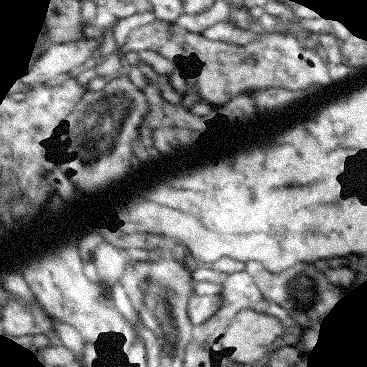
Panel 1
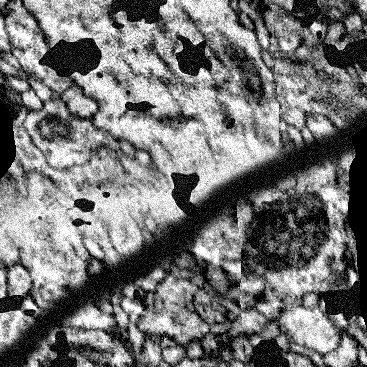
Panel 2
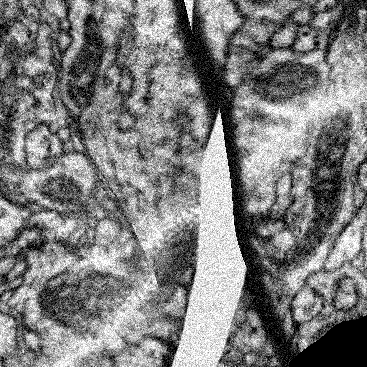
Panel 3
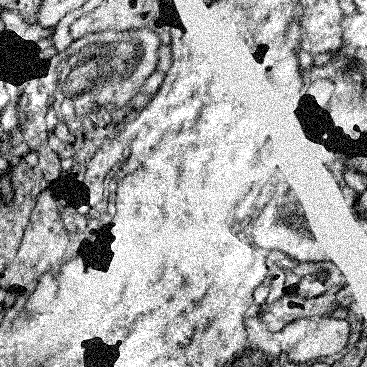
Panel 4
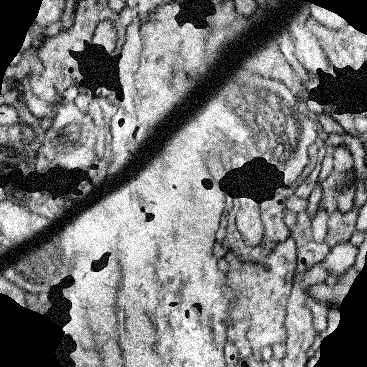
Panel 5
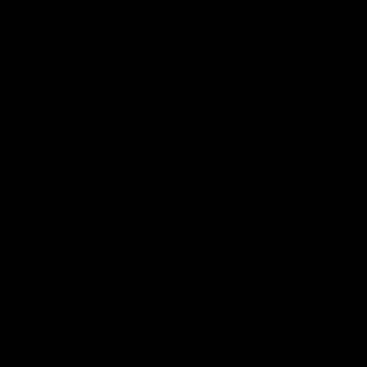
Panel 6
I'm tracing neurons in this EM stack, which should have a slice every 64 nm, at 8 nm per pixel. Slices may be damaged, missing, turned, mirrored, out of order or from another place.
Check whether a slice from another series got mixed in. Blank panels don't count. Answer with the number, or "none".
none

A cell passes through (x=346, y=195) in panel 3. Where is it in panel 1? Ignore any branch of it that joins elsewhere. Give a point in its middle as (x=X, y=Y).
(x=220, y=71)

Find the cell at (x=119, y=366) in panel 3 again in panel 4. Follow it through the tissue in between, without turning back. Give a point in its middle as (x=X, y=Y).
(x=361, y=31)

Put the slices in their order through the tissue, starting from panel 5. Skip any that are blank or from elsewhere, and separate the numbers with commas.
5, 4, 1, 2, 3

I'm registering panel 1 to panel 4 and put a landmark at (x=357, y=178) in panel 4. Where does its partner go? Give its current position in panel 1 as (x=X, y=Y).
(x=121, y=319)

